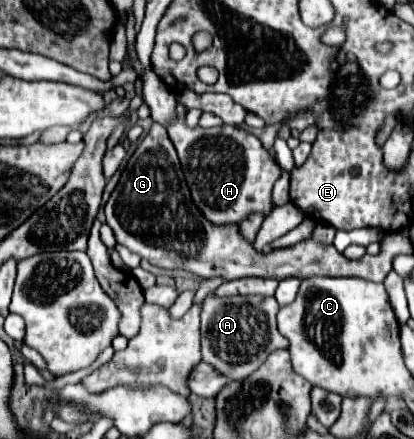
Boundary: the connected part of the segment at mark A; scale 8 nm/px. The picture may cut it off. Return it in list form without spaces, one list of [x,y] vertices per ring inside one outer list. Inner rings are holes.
[[[208,293],[202,303],[202,361],[216,367],[230,381],[246,379],[254,373],[270,351],[288,349],[288,339],[276,327],[276,313],[280,305],[274,297],[262,295],[234,295],[216,297]]]

